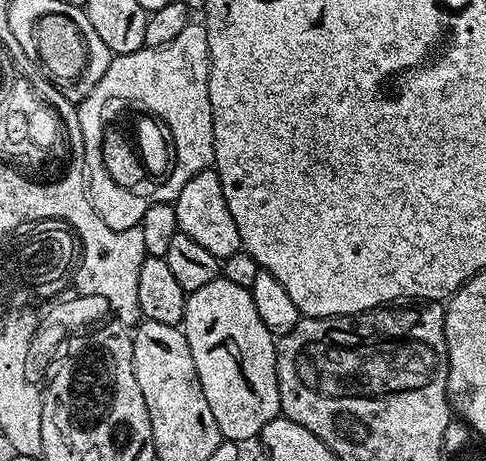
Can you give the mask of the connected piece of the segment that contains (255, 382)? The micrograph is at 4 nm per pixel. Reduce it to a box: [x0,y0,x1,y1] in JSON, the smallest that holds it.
[180,275,281,440]

